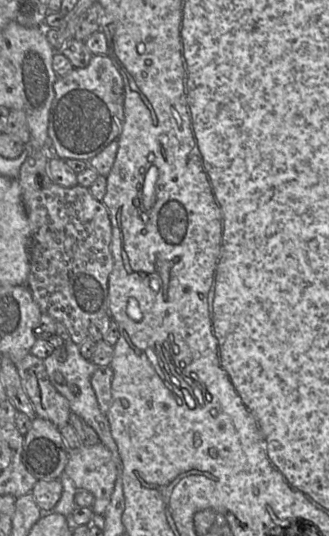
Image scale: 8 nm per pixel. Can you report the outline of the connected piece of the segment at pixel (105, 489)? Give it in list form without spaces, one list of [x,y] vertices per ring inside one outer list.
[[[102,443],[92,446],[82,445],[79,448],[71,449],[63,472],[71,478],[77,490],[84,489],[93,494],[92,511],[96,515],[102,515],[111,501],[117,477],[117,466],[109,449]]]

